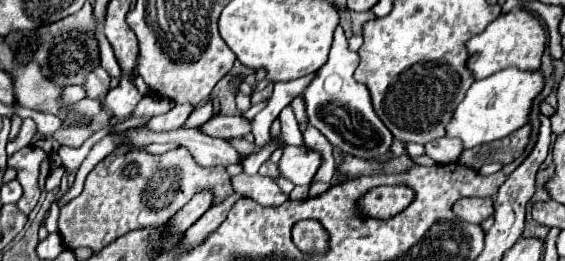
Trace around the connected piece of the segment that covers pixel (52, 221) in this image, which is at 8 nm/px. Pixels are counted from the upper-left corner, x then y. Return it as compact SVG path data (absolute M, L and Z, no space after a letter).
M62 197L53 202L53 204L50 207L51 212L49 213L49 216L46 220L46 229L49 233L56 232L58 230L58 217L59 217L59 206Z

